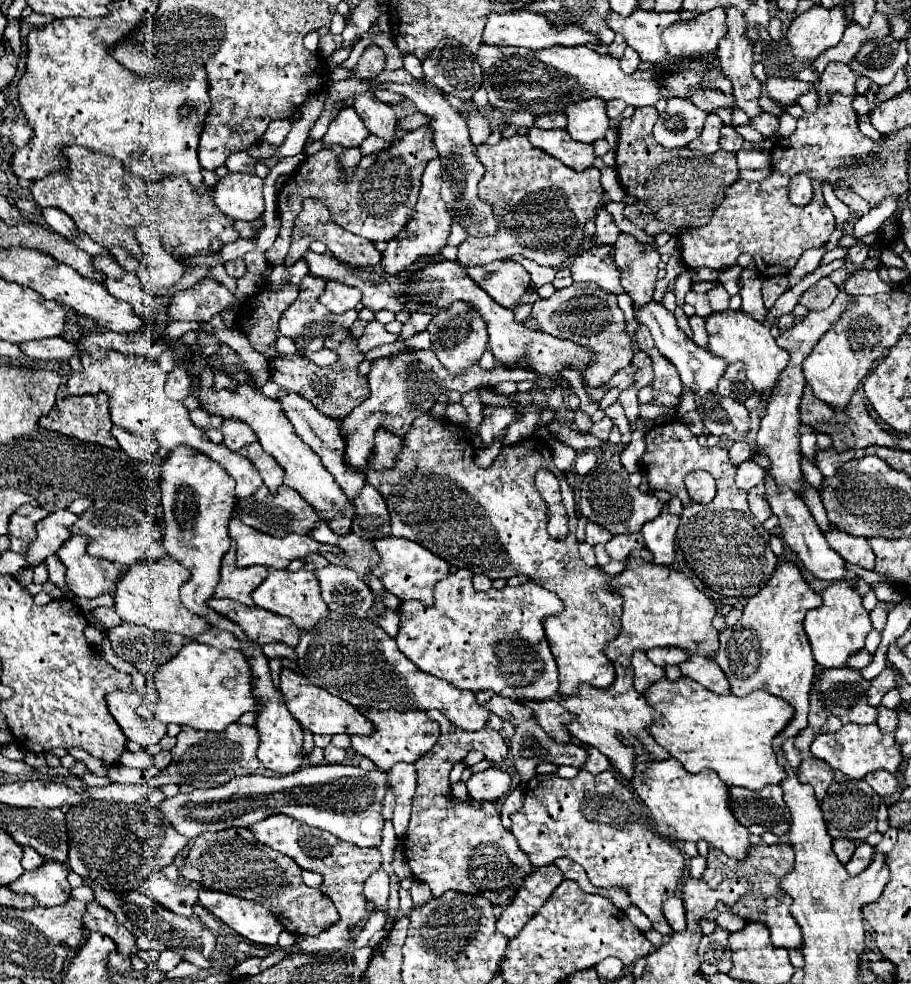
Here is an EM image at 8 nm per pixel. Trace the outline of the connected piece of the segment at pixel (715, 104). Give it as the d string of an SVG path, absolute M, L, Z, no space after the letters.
M703 87L697 89L697 93L693 93L691 101L707 113L713 113L719 107L733 107L735 105L733 95L723 95L721 91L709 91L709 89L703 89Z

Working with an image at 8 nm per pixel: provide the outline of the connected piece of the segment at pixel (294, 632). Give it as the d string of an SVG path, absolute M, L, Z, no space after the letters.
M211 597L207 601L207 605L213 611L227 617L229 621L237 623L243 629L243 633L259 645L285 643L289 647L297 647L297 643L299 643L299 629L287 617L275 615L261 607L249 609L247 605L241 605L239 601L229 601L229 599Z

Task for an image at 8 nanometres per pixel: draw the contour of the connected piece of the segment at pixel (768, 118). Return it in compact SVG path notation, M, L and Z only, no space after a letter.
M761 113L759 117L753 117L749 123L751 123L751 127L757 129L763 137L771 137L771 135L777 131L777 127L779 127L779 119L777 119L775 115L771 115L771 113Z

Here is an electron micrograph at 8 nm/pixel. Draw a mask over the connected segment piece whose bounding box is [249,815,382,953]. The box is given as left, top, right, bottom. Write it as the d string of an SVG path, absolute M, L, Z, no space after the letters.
M269 815L267 819L251 825L249 831L255 835L255 839L259 843L291 857L301 869L323 875L321 891L331 901L335 901L335 907L341 915L341 921L337 925L333 925L333 929L327 929L325 933L321 933L317 937L297 937L297 945L305 953L337 951L337 949L347 947L351 943L351 929L367 917L363 883L369 877L369 873L373 873L373 869L380 869L382 866L382 855L379 849L361 849L357 845L349 845L347 841L341 841L339 837L331 835L329 831L301 825L297 819L285 817L285 815Z

